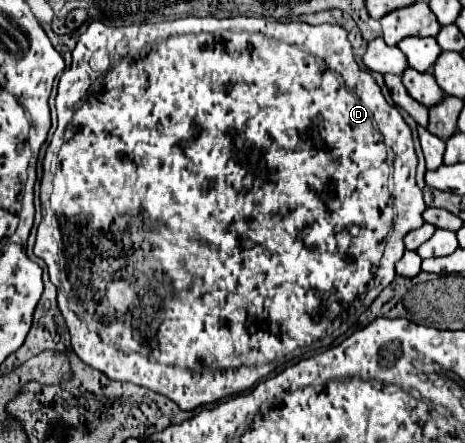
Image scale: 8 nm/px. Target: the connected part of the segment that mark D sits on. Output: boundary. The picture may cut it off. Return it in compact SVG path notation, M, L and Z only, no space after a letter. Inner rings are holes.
M185 17L129 27L91 23L79 37L71 69L61 75L55 107L59 125L53 135L55 143L49 145L43 160L40 185L43 218L33 253L47 263L51 281L57 287L57 303L69 327L73 351L77 351L83 363L109 375L109 379L143 385L169 397L185 411L251 389L267 375L271 363L287 355L329 345L337 329L349 321L357 303L371 289L379 295L395 279L395 263L405 253L403 237L425 223L421 213L427 207L415 183L417 155L411 151L411 129L401 113L385 101L375 79L357 65L347 31L339 25L279 23L263 17ZM101 47L109 51L111 65L107 73L97 77L89 67L89 55ZM107 183L123 183L119 199L111 195ZM53 237L59 241L59 257L53 255L55 249L49 245Z

